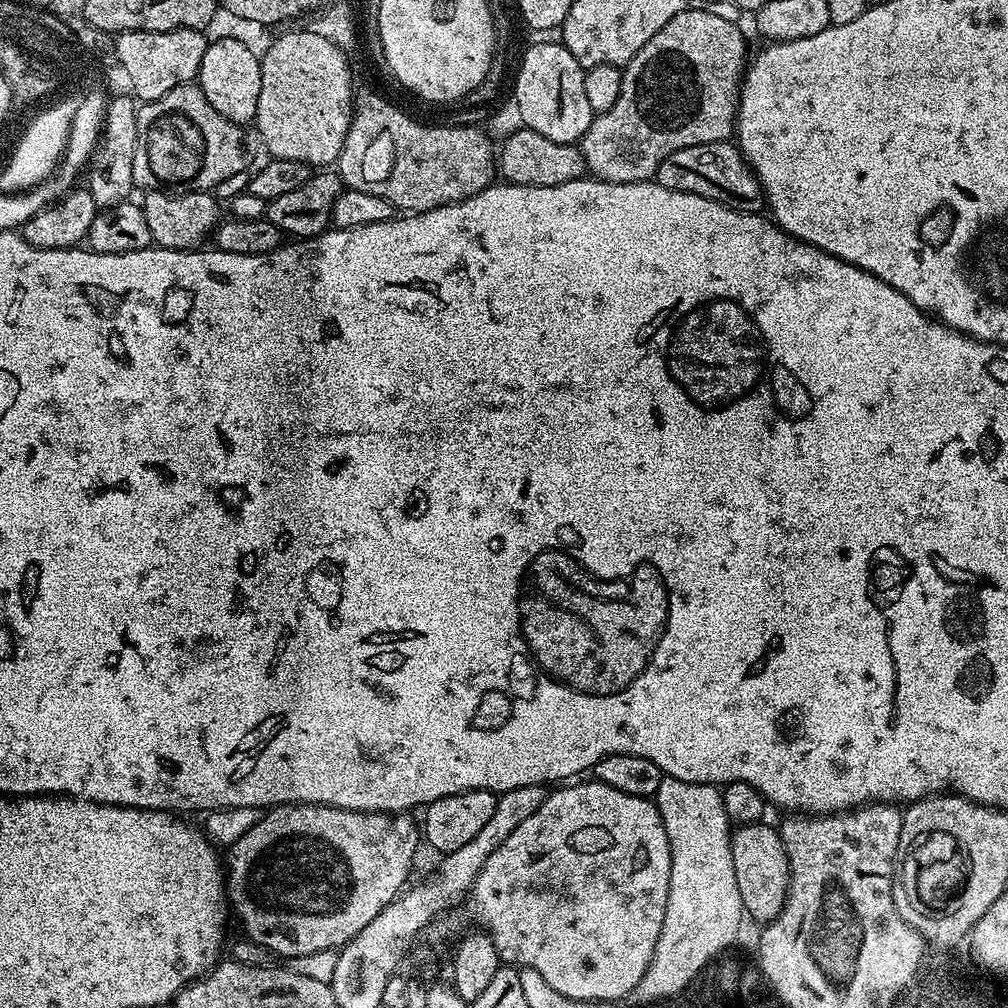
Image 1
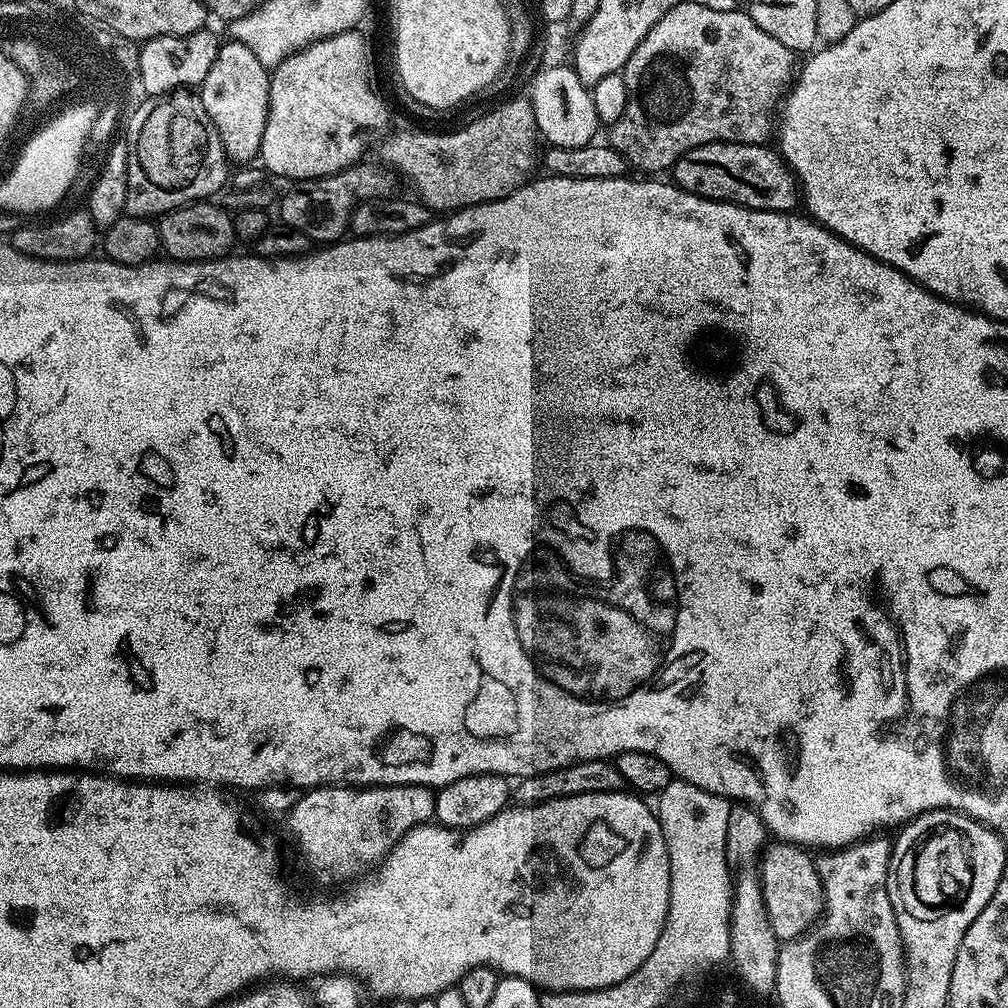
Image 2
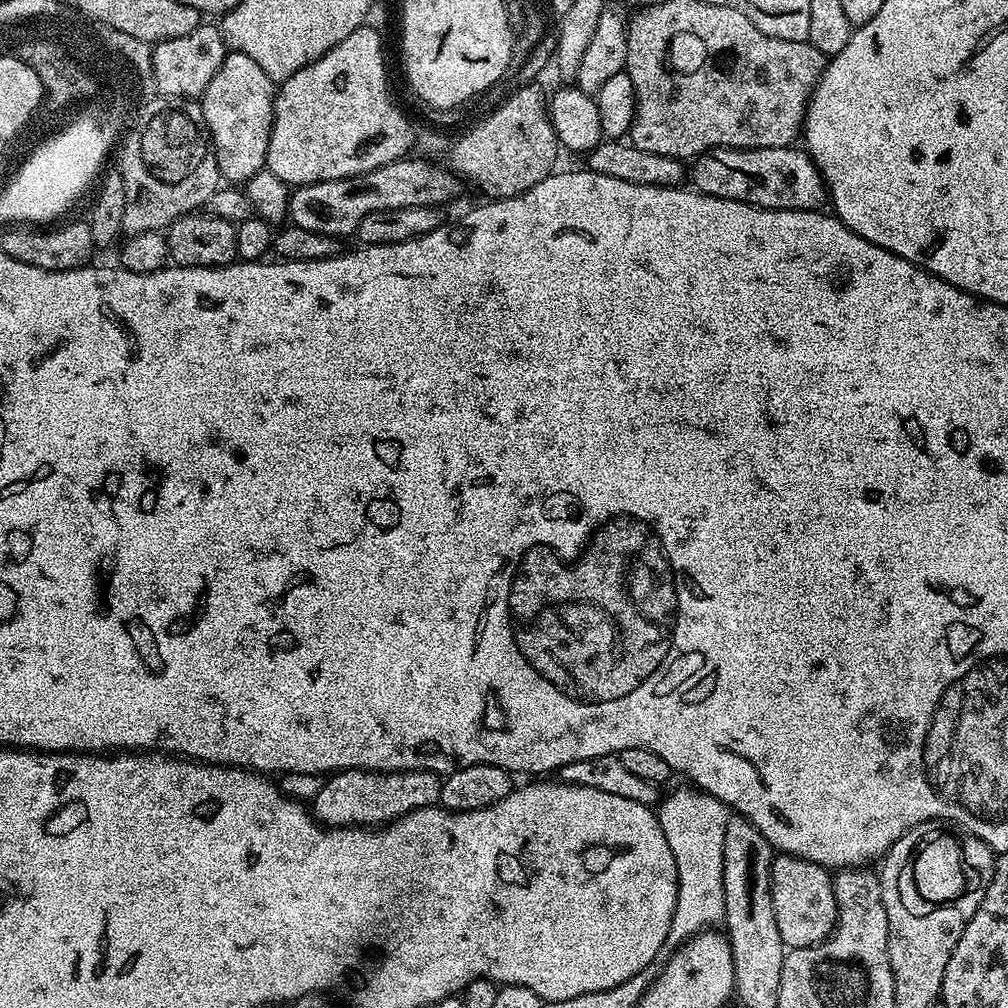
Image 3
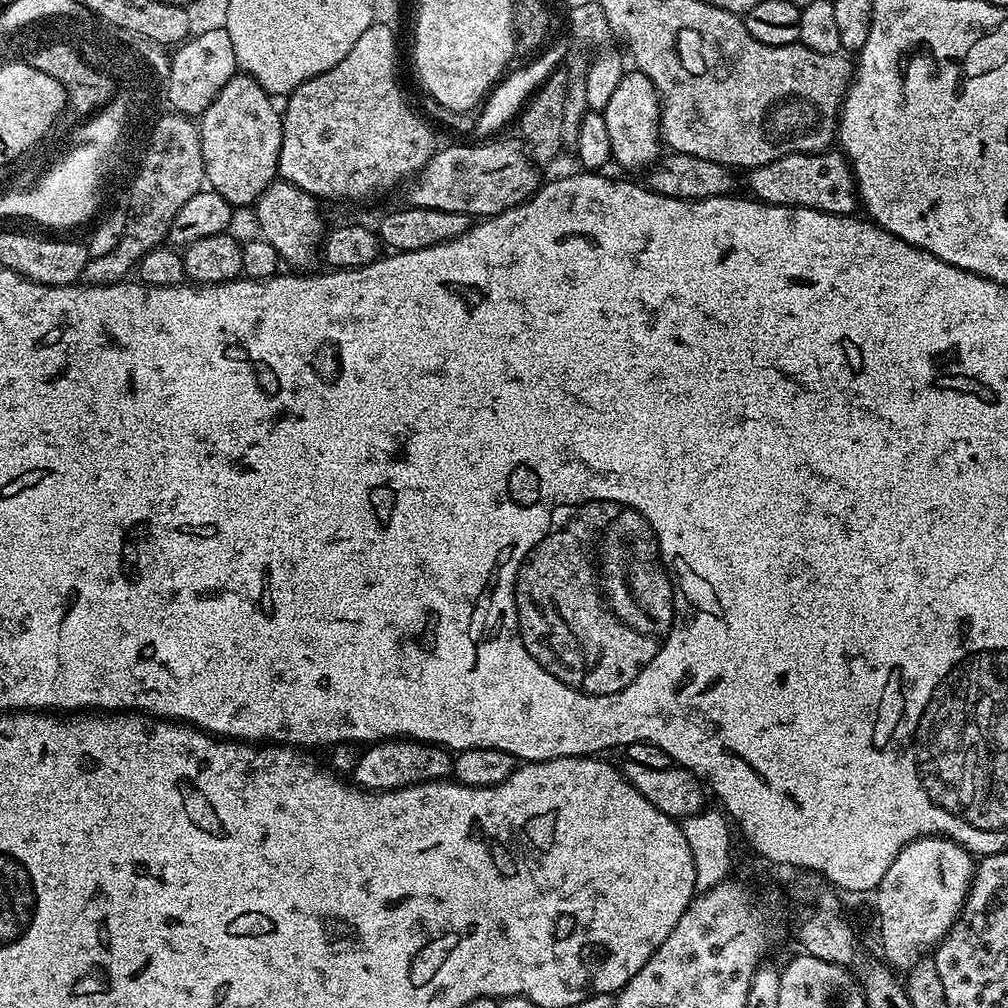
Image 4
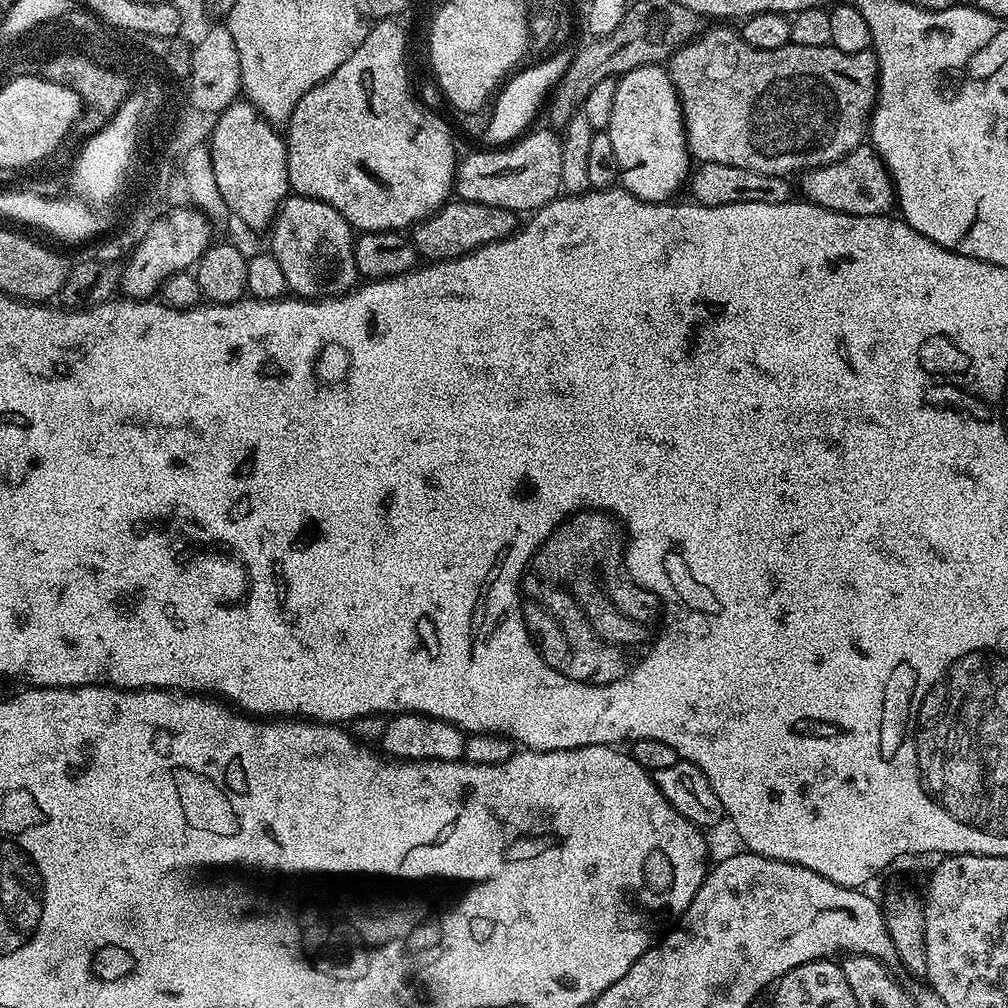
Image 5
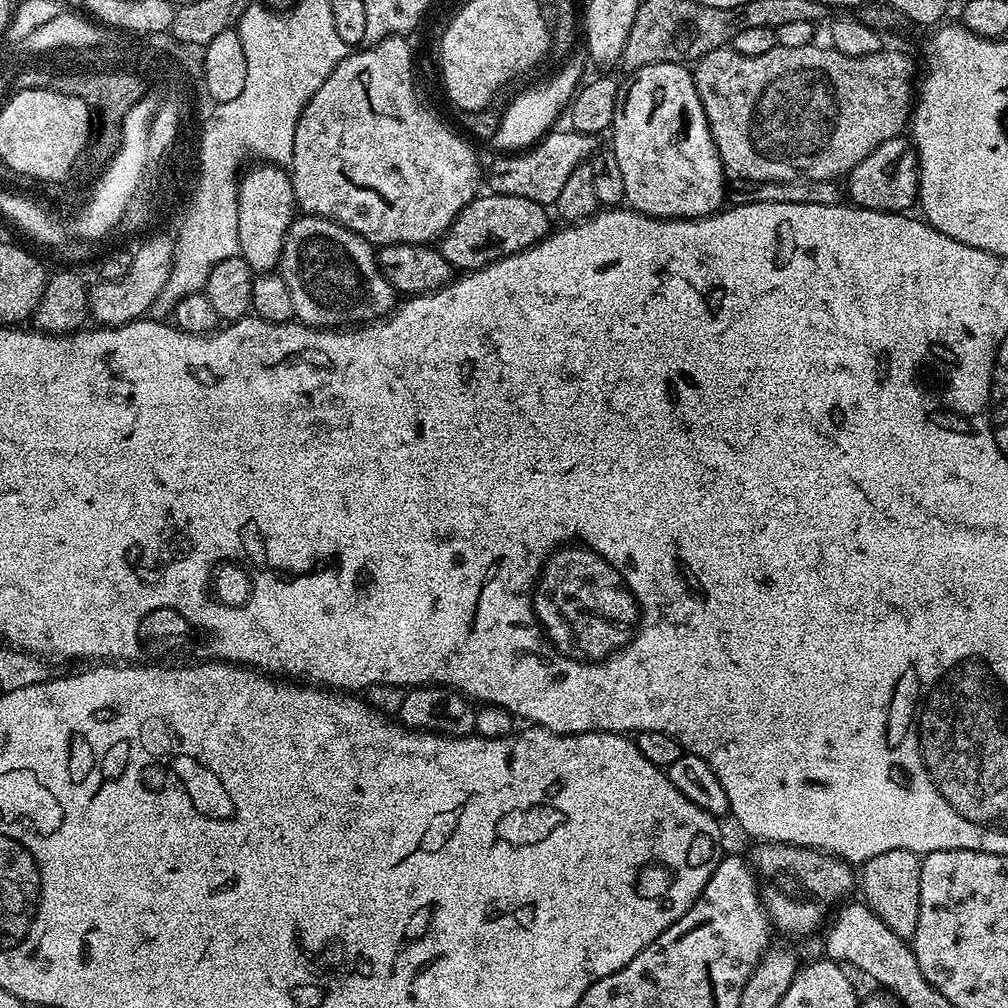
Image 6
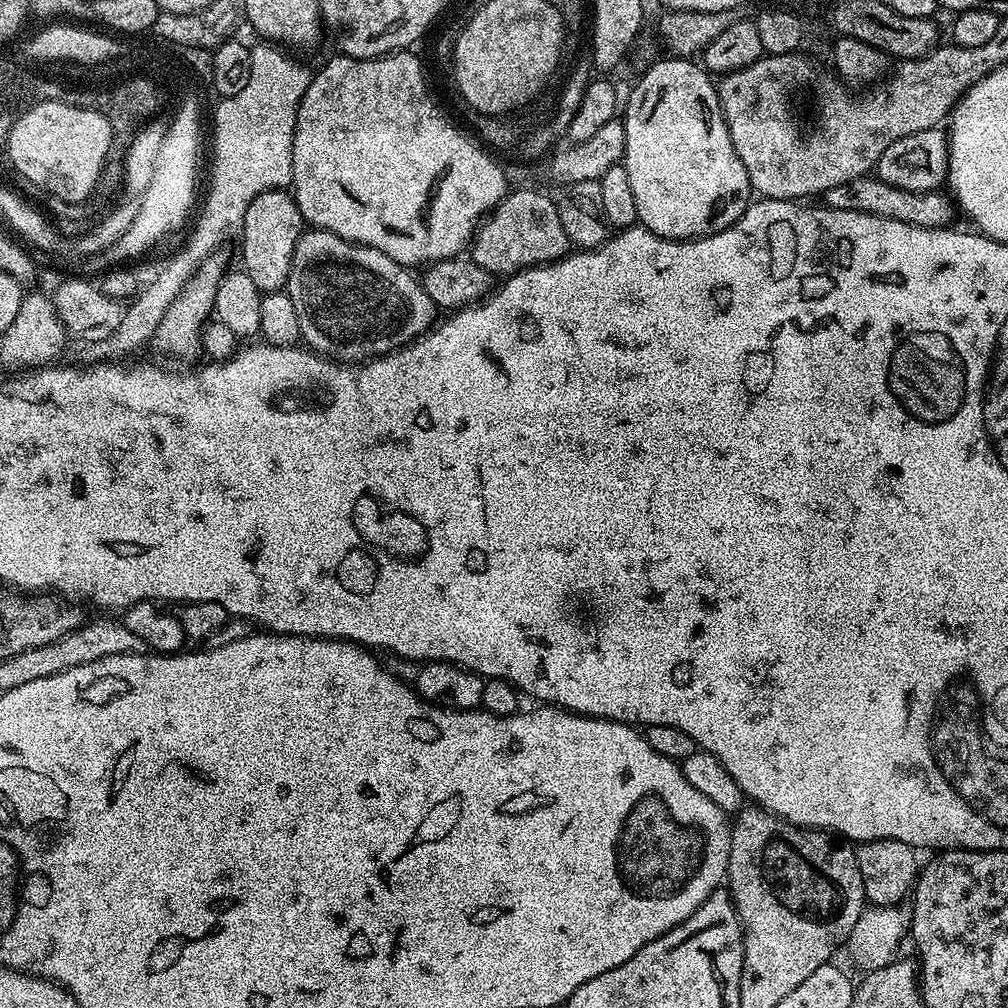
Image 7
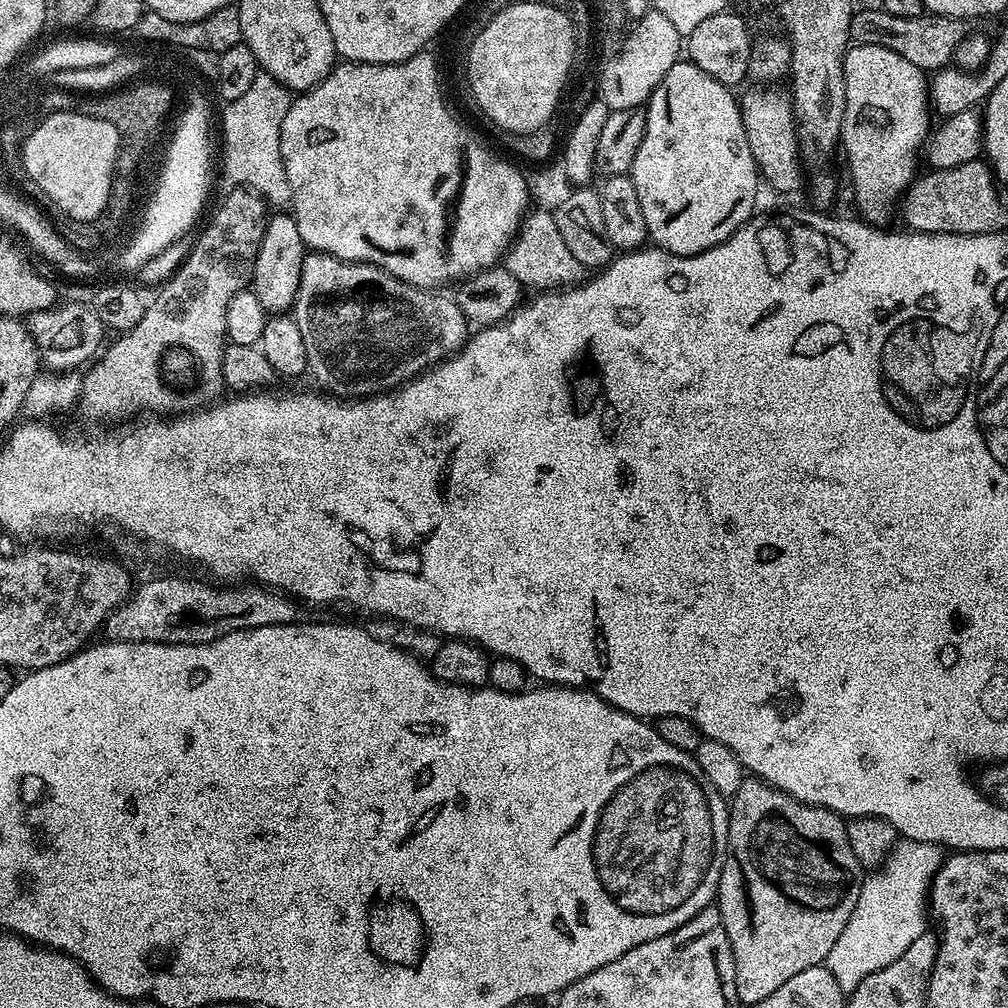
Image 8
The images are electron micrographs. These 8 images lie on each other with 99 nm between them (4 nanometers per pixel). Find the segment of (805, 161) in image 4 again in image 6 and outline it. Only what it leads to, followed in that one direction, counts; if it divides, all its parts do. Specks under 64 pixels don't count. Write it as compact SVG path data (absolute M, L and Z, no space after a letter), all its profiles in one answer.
M899 135L882 142L882 146L866 154L866 158L862 158L858 166L854 166L854 170L846 177L846 196L857 208L904 214L909 211L911 204L913 207L917 203L919 182L916 153L910 147L909 141Z

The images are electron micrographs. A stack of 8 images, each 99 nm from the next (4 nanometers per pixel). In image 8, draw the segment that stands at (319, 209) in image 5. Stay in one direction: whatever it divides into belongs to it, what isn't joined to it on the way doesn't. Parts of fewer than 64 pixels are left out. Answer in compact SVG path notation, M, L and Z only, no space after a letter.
M309 251L302 262L302 278L296 302L294 305L294 315L298 322L298 331L302 333L302 339L306 346L306 362L308 372L317 380L319 387L325 393L341 398L363 398L393 391L410 380L415 380L421 372L428 371L429 368L436 367L441 360L447 360L450 356L455 356L465 344L468 343L470 335L470 325L468 319L462 314L462 310L457 306L455 299L451 295L439 296L439 291L419 288L413 284L402 282L394 278L386 270L382 270L373 264L363 264L357 260L340 260L328 252Z

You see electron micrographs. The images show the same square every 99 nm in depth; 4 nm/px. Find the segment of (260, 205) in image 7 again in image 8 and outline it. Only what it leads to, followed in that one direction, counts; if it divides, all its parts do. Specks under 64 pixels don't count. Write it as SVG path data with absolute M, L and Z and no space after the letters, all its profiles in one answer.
M291 214L269 215L268 225L264 227L264 237L256 255L250 290L262 302L265 312L284 314L295 305L296 295L302 278L302 262L306 249L302 234L298 234L298 222Z

